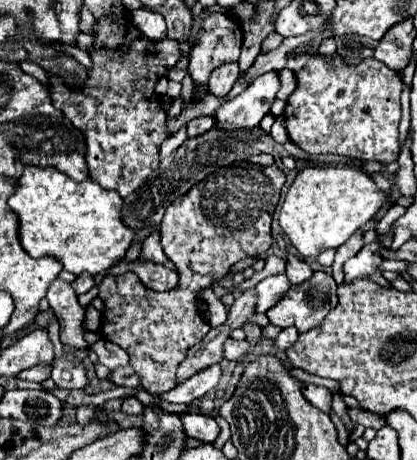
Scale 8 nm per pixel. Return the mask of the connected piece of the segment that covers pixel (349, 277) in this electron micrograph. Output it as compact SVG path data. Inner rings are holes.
M377 239L377 241L371 243L371 245L365 245L355 257L351 257L351 259L345 263L345 283L351 283L351 281L357 279L357 277L367 279L369 273L379 271L379 269L377 269L377 263L383 261L383 259L379 257L379 249L383 249L381 239Z

